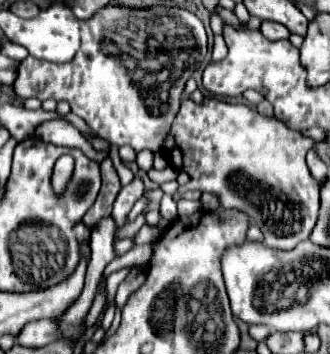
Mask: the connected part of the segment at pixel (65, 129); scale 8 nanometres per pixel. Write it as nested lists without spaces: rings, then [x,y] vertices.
[[[50,120],[40,124],[36,128],[36,136],[44,138],[44,142],[52,142],[60,146],[78,146],[90,160],[97,163],[101,163],[108,156],[107,153],[96,152],[81,132],[78,132],[78,128],[74,128],[64,120]]]

